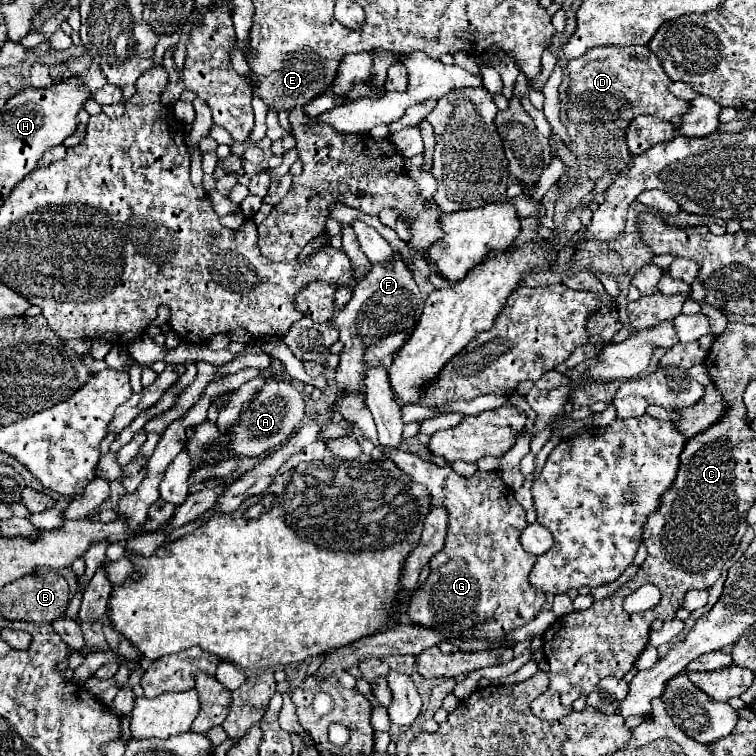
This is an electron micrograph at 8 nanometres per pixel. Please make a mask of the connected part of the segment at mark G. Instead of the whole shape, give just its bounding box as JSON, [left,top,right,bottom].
[392,451,544,649]

